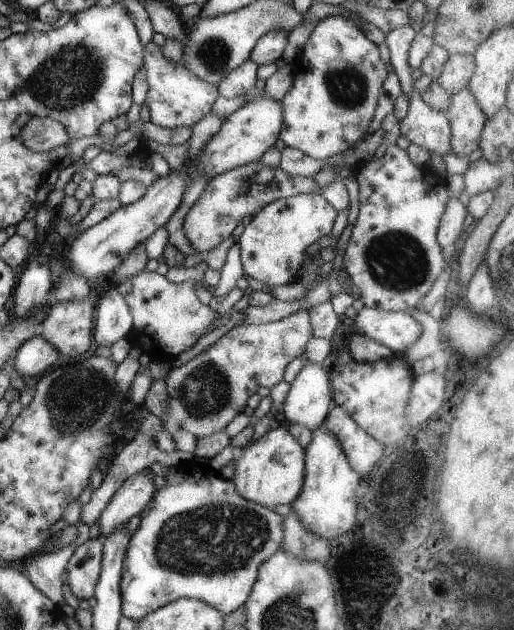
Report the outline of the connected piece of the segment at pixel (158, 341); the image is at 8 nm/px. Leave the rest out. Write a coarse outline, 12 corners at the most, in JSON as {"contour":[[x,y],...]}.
{"contour":[[145,269],[116,284],[125,336],[153,360],[190,350],[222,314],[192,281]]}

